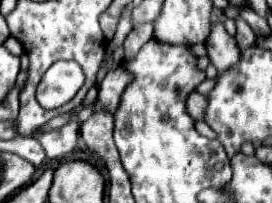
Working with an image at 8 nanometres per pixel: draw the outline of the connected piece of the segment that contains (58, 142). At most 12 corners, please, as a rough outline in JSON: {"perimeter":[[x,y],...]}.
{"perimeter":[[76,118],[60,130],[34,132],[48,158],[64,158],[78,140]]}

